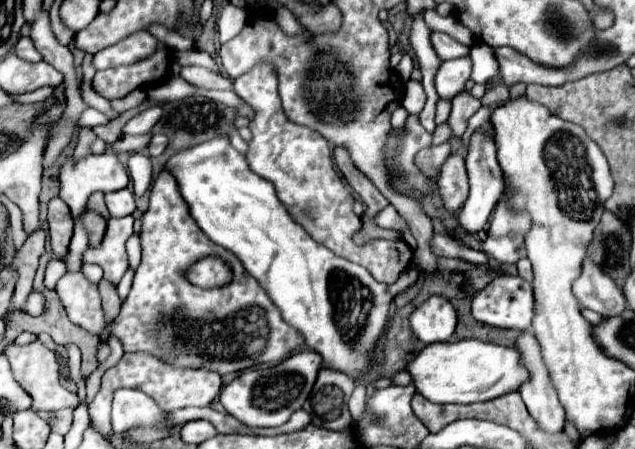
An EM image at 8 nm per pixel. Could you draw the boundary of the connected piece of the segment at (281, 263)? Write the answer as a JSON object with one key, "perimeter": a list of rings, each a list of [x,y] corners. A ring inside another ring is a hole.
{"perimeter":[[[210,139],[206,143],[200,143],[198,147],[190,147],[186,151],[176,153],[168,159],[166,167],[168,173],[178,183],[180,195],[184,197],[190,215],[198,223],[198,227],[218,245],[230,249],[246,271],[258,279],[258,283],[266,289],[270,299],[278,305],[282,311],[282,317],[286,323],[290,323],[300,335],[304,337],[306,345],[322,355],[324,367],[332,367],[338,371],[348,373],[350,377],[360,377],[362,371],[370,365],[370,355],[374,349],[376,339],[382,335],[384,325],[388,321],[388,309],[394,295],[410,287],[418,281],[416,267],[408,267],[396,283],[386,285],[378,283],[364,267],[350,263],[338,255],[334,255],[324,245],[316,243],[302,225],[298,225],[282,201],[276,195],[276,189],[270,181],[262,179],[254,171],[250,171],[246,157],[240,155],[228,139]]]}

